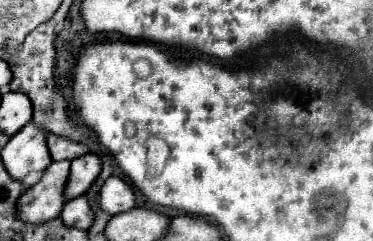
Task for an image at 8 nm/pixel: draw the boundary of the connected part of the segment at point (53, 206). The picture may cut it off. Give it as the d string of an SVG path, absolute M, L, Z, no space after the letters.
M68 160L52 162L44 170L44 176L34 186L30 186L16 202L18 218L32 224L44 224L48 220L58 218L62 212L62 206L66 204L64 186L66 186L68 174L70 174Z

